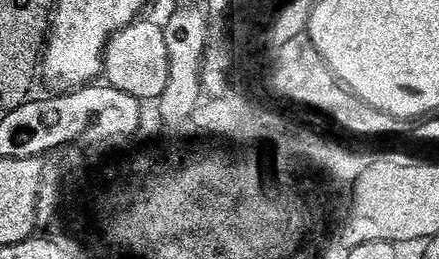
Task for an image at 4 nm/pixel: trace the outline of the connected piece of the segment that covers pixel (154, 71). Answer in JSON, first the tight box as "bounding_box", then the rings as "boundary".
{"bounding_box":[104,20,168,100],"boundary":[[[136,20],[130,26],[125,26],[110,39],[104,59],[104,78],[120,92],[128,92],[128,96],[136,96],[139,100],[157,100],[168,85],[167,41],[164,40],[163,27],[158,22],[142,21]]]}

